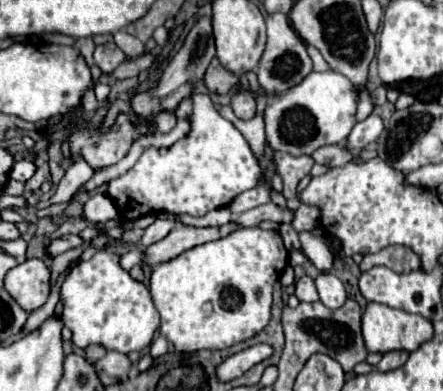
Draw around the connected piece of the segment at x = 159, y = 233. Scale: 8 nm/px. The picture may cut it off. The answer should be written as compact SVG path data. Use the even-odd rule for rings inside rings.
M156 219L156 221L144 231L144 235L142 235L142 239L140 239L140 245L142 245L142 247L148 247L148 245L164 239L164 237L172 231L172 227L174 227L174 221Z

